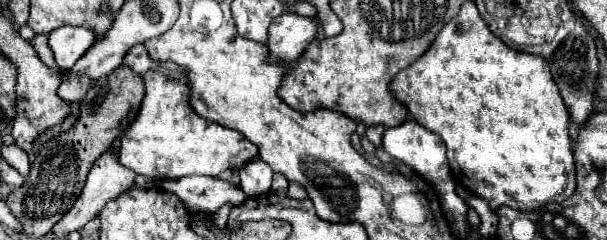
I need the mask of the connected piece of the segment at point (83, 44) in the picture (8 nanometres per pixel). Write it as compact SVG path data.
M59 27L49 33L49 47L55 53L59 69L69 71L77 59L81 59L97 41L97 35L87 27Z

